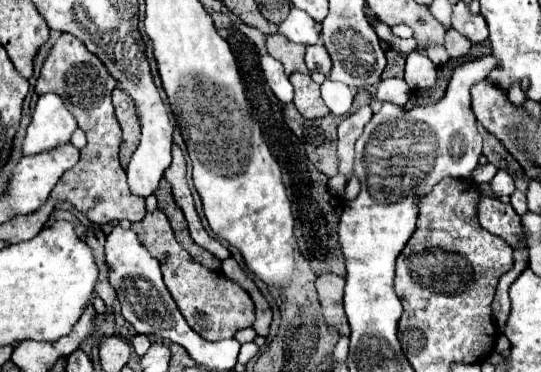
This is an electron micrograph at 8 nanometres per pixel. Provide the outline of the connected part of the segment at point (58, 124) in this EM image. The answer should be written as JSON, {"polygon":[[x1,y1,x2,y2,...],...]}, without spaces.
{"polygon":[[44,94,38,98,26,136,22,140,22,154,32,156,68,144,76,128,76,120,60,96]]}

